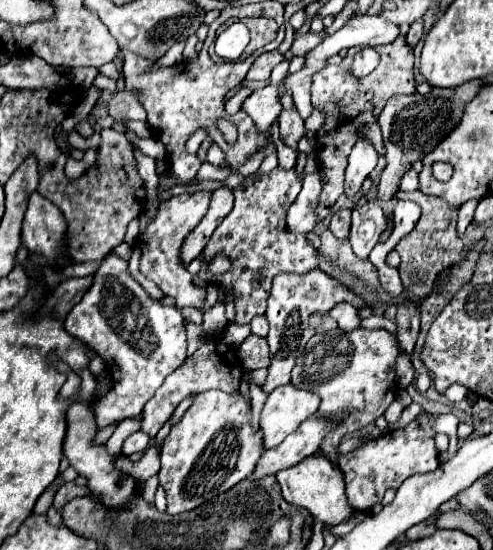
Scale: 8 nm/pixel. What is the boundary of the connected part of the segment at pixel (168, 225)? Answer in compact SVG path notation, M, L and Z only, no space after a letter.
M196 191L196 193L174 195L168 201L162 201L158 205L154 219L148 223L148 227L138 237L138 243L136 243L142 249L140 273L152 279L162 289L164 295L174 297L178 311L182 311L184 307L194 307L202 311L206 301L206 285L196 285L198 281L194 281L194 275L190 275L186 265L182 263L182 243L186 235L194 229L194 225L198 225L200 219L206 215L210 197L212 197L212 191Z

